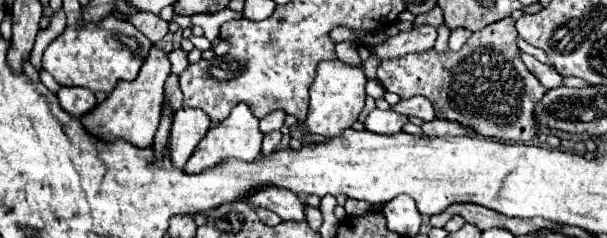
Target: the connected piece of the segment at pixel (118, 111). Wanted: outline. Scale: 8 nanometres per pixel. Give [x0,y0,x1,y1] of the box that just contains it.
[78,47,170,149]

